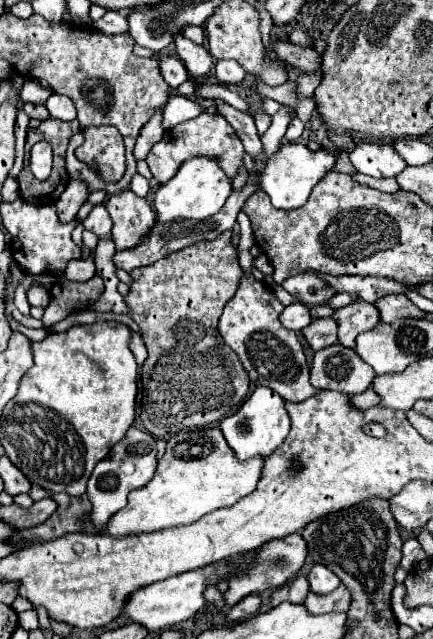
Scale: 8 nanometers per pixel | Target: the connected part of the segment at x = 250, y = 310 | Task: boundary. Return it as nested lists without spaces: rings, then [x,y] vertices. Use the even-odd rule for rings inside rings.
[[[244,274],[234,298],[224,306],[218,328],[224,342],[240,358],[252,384],[272,388],[286,402],[302,402],[318,390],[308,380],[308,364],[298,336],[294,330],[284,328],[278,320],[282,310],[284,306],[274,296],[270,286],[266,286],[262,280],[256,280],[252,274]]]

